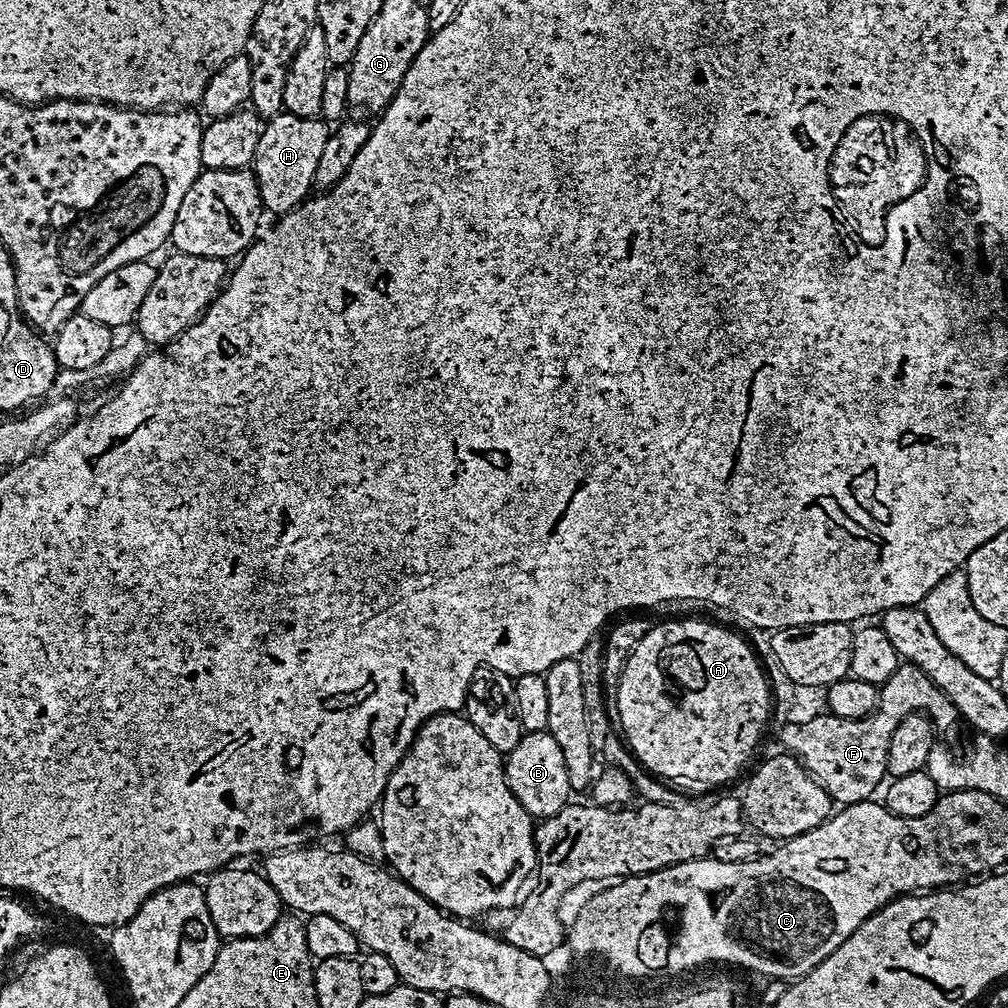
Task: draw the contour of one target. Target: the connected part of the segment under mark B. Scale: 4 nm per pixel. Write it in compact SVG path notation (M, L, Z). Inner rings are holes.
M525 732L518 746L506 753L504 777L518 802L522 802L533 818L558 814L558 810L569 803L570 789L566 778L566 761L562 759L562 746L554 742L549 732Z

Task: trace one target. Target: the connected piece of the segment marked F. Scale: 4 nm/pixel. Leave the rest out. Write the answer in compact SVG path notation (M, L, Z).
M901 663L888 681L879 685L879 689L880 700L875 712L861 720L843 720L823 714L812 716L801 724L788 722L781 727L785 727L780 732L781 742L788 747L785 749L804 765L804 769L828 791L837 805L857 804L869 799L872 791L885 783L890 738L900 720L907 715L924 713L941 737L952 736L960 728L961 721L950 698L918 666Z

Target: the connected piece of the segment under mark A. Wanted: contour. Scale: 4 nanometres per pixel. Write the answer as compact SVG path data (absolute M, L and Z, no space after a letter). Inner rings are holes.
M668 620L665 624L653 623L648 632L638 642L638 646L630 654L630 658L624 667L624 673L620 679L620 688L614 693L616 698L615 711L620 712L620 724L623 739L630 749L631 755L640 759L645 769L652 776L663 778L665 781L693 780L696 784L724 784L732 780L744 768L744 763L752 756L756 743L760 740L760 731L764 728L768 716L770 720L770 685L765 669L760 668L752 648L736 632L723 628L720 624L711 624L708 620Z

